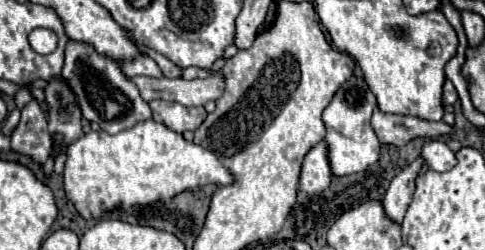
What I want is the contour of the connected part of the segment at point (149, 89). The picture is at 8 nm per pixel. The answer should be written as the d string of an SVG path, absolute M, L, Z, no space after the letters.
M215 74L205 80L183 80L183 78L131 78L145 102L171 100L183 106L203 106L209 100L217 100L223 94L223 76Z

